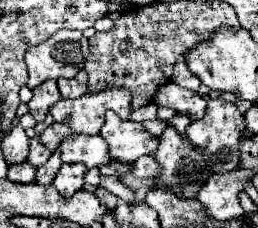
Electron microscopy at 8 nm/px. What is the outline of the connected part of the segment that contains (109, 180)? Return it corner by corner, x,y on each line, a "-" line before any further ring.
102,176
102,178
100,178
100,186
102,186
102,188
106,188
108,192
112,192
114,196
118,196
118,198
126,200
128,204
136,202
136,198
134,198
132,190
130,190
130,188
126,188
126,186
122,186
122,182
120,182
120,178
118,178
118,176

